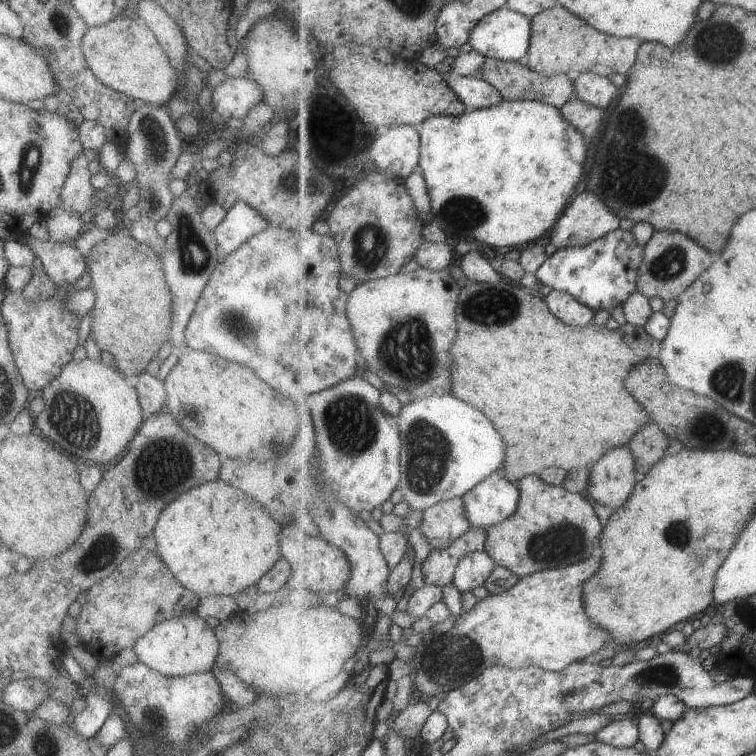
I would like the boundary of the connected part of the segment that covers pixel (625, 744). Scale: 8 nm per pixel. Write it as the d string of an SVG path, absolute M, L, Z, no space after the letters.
M629 718L613 720L600 729L595 738L617 748L633 748L641 741L639 724Z

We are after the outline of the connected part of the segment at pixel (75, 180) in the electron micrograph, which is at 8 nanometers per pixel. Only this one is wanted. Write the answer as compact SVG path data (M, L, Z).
M80 153L70 164L69 174L61 189L61 204L63 209L71 208L75 214L89 210L95 204L95 189L89 183L89 160Z

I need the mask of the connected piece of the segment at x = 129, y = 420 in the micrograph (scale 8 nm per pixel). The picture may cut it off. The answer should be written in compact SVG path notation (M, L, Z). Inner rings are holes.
M83 358L69 361L61 369L59 376L53 378L41 391L44 405L39 414L32 416L34 431L41 430L45 440L49 440L49 444L57 448L57 452L68 453L79 463L93 462L99 466L107 462L112 464L126 450L143 420L137 392L125 382L124 378L125 373L121 372L117 365L111 367L101 360Z

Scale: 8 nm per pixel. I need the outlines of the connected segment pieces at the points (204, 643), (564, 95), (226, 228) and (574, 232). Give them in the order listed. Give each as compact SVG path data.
M196 613L169 618L155 624L140 636L135 641L133 650L137 661L168 677L207 672L214 667L218 653L218 642L213 631Z
M497 58L487 59L483 64L483 68L479 70L477 77L487 80L503 94L503 99L507 100L523 100L531 99L549 103L550 105L562 108L565 103L573 99L573 82L567 74L558 74L553 77L547 77L543 74L535 72L528 65L521 64L519 61L503 61Z
M237 201L212 232L219 251L228 254L267 226L267 220L259 212L248 204Z
M582 192L557 222L551 242L557 249L587 246L589 242L619 229L621 216L603 198Z

